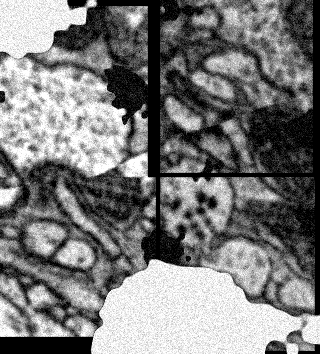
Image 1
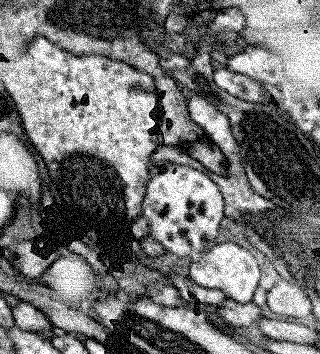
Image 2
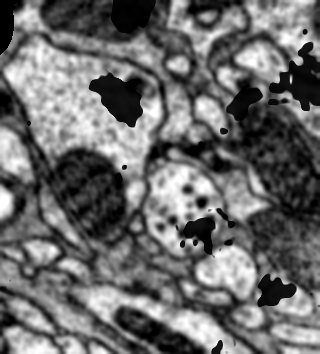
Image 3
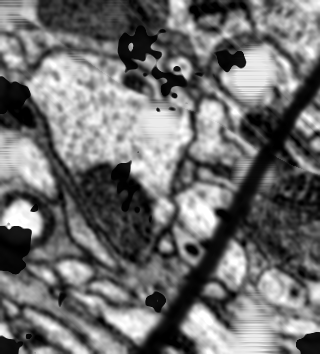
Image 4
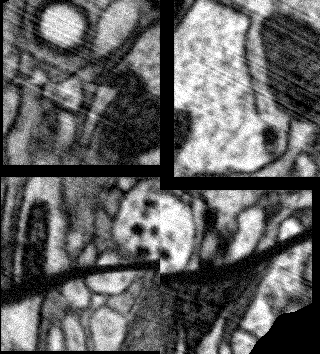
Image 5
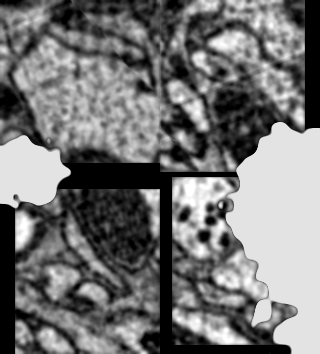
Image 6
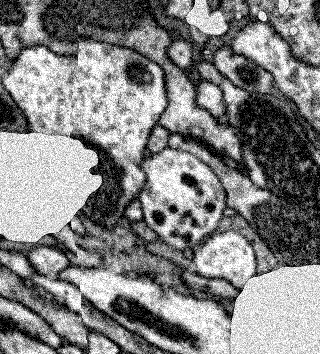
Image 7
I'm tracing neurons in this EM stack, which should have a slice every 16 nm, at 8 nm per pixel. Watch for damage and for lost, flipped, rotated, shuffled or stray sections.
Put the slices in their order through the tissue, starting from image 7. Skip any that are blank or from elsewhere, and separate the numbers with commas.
7, 4, 3, 5, 6, 2, 1

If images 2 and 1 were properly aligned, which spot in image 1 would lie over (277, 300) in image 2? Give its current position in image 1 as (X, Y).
(288, 293)

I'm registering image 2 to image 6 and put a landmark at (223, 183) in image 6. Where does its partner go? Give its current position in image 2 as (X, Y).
(203, 180)

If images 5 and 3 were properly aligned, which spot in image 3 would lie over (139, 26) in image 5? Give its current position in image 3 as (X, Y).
(22, 134)

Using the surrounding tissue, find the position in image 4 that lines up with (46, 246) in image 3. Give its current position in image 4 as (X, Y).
(76, 267)

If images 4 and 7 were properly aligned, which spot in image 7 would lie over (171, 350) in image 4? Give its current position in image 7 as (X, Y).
(179, 348)

